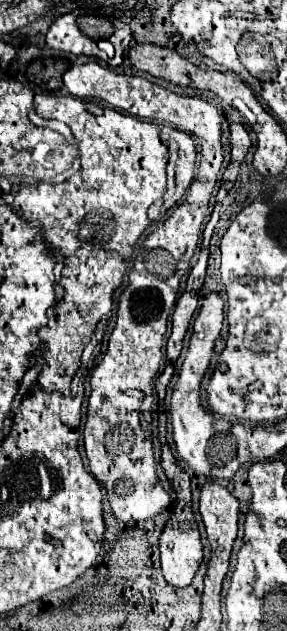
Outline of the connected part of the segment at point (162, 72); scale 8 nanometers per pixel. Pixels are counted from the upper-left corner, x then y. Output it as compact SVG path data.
M136 44L128 50L128 58L132 66L136 66L142 72L148 72L156 78L172 80L180 86L188 86L188 74L184 72L186 64L182 58L178 60L178 54L158 44Z

